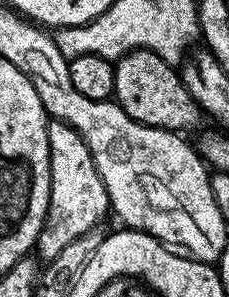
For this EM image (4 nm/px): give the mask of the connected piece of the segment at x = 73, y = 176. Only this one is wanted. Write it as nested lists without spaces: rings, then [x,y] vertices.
[[[51,120],[46,130],[50,148],[50,206],[36,246],[37,256],[43,262],[56,259],[72,239],[80,239],[89,229],[99,228],[106,213],[108,217],[111,212],[108,191],[96,171],[88,143],[64,121]]]

